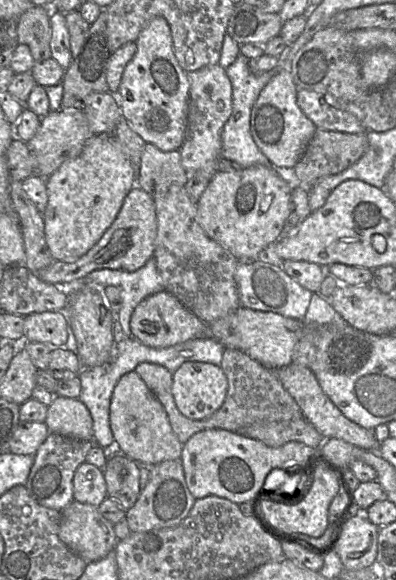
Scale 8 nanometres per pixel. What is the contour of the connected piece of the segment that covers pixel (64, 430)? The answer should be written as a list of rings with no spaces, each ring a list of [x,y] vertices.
[[[55,396],[48,406],[45,424],[50,433],[81,440],[93,439],[93,420],[79,398]]]

